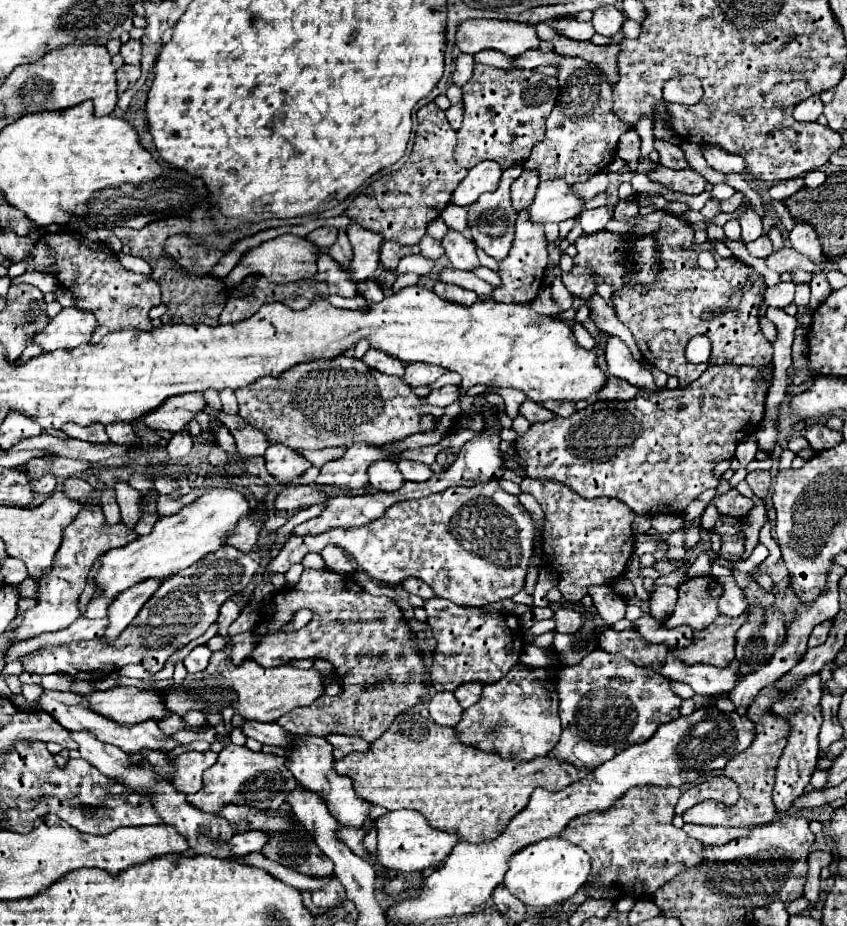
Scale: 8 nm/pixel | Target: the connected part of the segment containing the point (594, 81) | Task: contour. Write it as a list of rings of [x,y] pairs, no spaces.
[[[529,50],[527,54],[521,54],[519,58],[515,58],[515,64],[517,68],[535,68],[551,64],[557,68],[559,80],[559,98],[551,116],[547,118],[545,140],[533,146],[529,160],[523,162],[523,168],[539,170],[541,180],[559,178],[567,184],[585,182],[593,174],[605,170],[615,160],[619,136],[627,132],[627,126],[623,126],[623,122],[619,122],[619,118],[615,118],[611,110],[613,100],[607,74],[603,74],[595,64],[583,58],[561,56],[557,52],[545,54],[541,50]]]

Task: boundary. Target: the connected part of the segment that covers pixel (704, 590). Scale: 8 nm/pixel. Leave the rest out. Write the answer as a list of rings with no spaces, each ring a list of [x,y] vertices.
[[[711,576],[689,578],[679,586],[679,600],[673,614],[663,622],[665,628],[675,628],[681,624],[691,626],[693,630],[707,628],[719,616],[719,596],[723,586]]]

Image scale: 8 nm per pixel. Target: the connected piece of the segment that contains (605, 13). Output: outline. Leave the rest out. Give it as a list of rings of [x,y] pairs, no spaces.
[[[603,6],[603,8],[593,12],[593,20],[591,22],[593,22],[597,34],[603,34],[603,36],[611,38],[621,30],[623,20],[625,20],[625,16],[617,6]]]

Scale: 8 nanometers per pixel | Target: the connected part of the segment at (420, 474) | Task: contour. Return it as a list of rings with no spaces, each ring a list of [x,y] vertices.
[[[399,460],[399,472],[403,474],[405,480],[411,480],[411,482],[423,482],[431,478],[431,468],[415,460]]]

